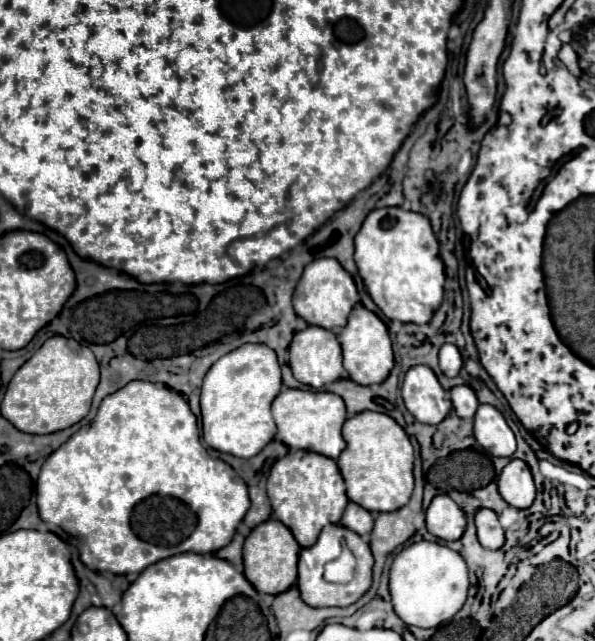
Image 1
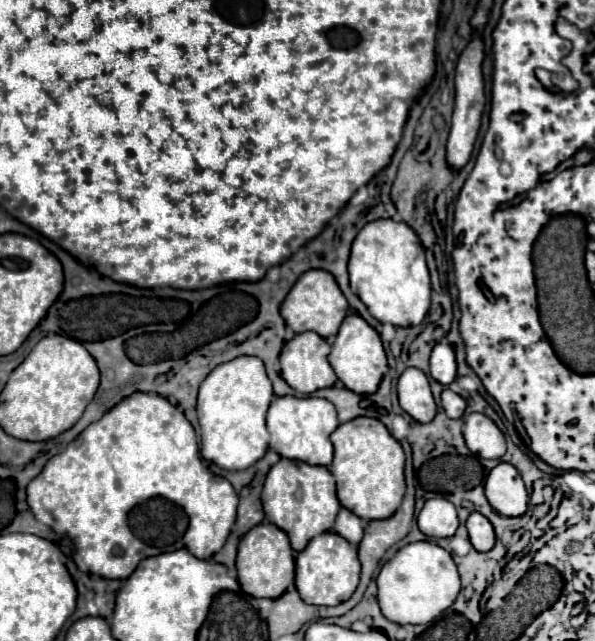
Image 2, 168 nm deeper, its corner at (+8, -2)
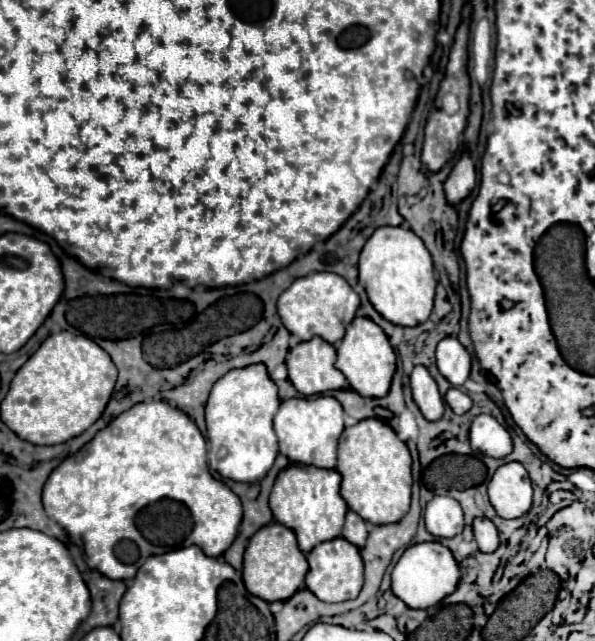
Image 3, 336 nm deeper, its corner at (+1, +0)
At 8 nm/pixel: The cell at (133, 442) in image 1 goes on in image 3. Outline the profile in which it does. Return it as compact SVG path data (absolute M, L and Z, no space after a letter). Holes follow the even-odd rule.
M142 401L136 403L134 407L130 407L128 411L120 413L116 419L112 419L104 429L100 429L94 439L90 443L86 443L82 449L78 449L74 455L66 457L48 477L44 491L42 491L42 503L46 509L46 515L56 521L60 527L64 527L66 531L72 531L76 535L80 535L82 543L84 543L84 553L86 553L86 563L90 569L98 569L102 575L110 577L110 579L132 579L136 575L136 571L140 569L140 565L150 557L150 555L162 555L174 549L182 549L182 547L190 547L196 545L200 547L208 557L220 557L234 541L236 533L238 533L238 525L242 519L242 503L238 499L236 493L232 493L222 481L216 481L210 473L208 473L208 465L206 465L206 441L200 433L200 429L196 427L196 423L180 409L170 407L166 401Z

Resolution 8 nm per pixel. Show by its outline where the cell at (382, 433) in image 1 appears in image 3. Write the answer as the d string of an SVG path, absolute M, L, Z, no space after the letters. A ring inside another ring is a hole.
M372 417L372 421L358 421L346 427L338 443L338 465L336 471L342 475L340 495L348 507L364 521L374 525L386 525L400 521L410 509L410 451L406 443L398 439L394 429L382 419Z

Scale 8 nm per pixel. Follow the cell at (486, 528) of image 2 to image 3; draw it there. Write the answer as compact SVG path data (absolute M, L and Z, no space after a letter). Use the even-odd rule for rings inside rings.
M476 517L474 519L474 539L484 553L492 553L498 549L500 539L498 539L498 529L488 517Z

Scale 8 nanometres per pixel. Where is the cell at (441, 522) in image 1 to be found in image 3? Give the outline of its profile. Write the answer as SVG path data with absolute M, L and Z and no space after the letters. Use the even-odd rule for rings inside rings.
M436 495L424 511L424 523L426 529L434 537L454 537L462 533L464 529L464 515L462 507L456 499L452 497L442 497Z

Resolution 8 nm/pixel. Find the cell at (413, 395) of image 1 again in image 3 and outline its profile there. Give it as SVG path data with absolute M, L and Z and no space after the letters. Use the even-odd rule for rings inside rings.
M416 365L410 373L412 399L428 421L436 421L444 413L444 399L440 397L438 385L424 365Z

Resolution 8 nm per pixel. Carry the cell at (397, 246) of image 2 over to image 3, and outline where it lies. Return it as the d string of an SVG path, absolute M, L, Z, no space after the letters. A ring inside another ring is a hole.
M380 227L360 253L360 281L374 309L394 325L416 327L430 317L434 303L434 267L424 241L404 227Z

